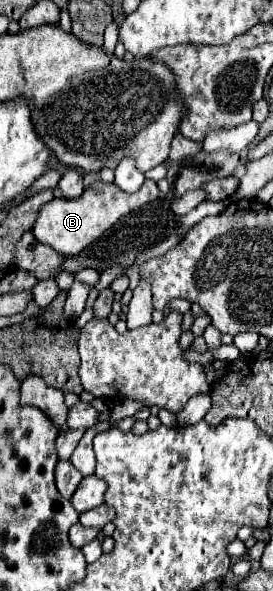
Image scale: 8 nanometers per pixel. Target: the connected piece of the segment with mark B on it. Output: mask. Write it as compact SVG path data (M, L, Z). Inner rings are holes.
M145 181L137 193L125 193L115 183L101 183L87 187L83 195L75 201L69 199L53 199L49 201L37 217L37 225L33 227L33 235L45 243L51 245L57 253L71 257L81 253L87 245L97 241L111 225L115 225L121 217L131 213L133 209L139 209L141 205L147 205L159 197L159 189L155 181Z

